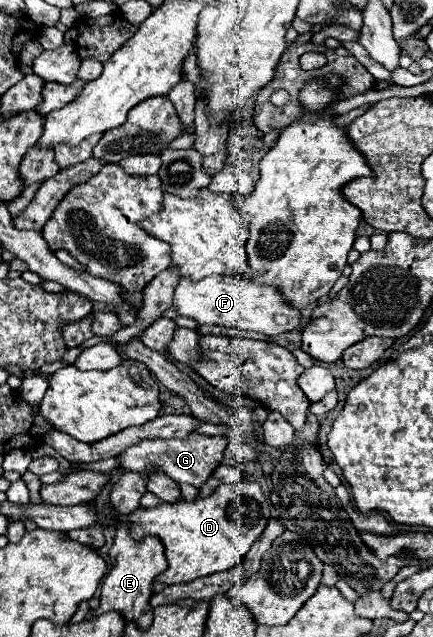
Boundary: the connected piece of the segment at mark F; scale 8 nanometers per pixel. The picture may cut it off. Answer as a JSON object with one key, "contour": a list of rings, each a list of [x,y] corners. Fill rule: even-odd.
{"contour":[[[209,276],[203,278],[201,284],[195,284],[193,280],[179,280],[173,306],[181,316],[189,316],[199,324],[219,324],[239,330],[263,332],[269,336],[291,332],[301,322],[301,310],[293,308],[277,288],[257,284],[241,276]]]}

